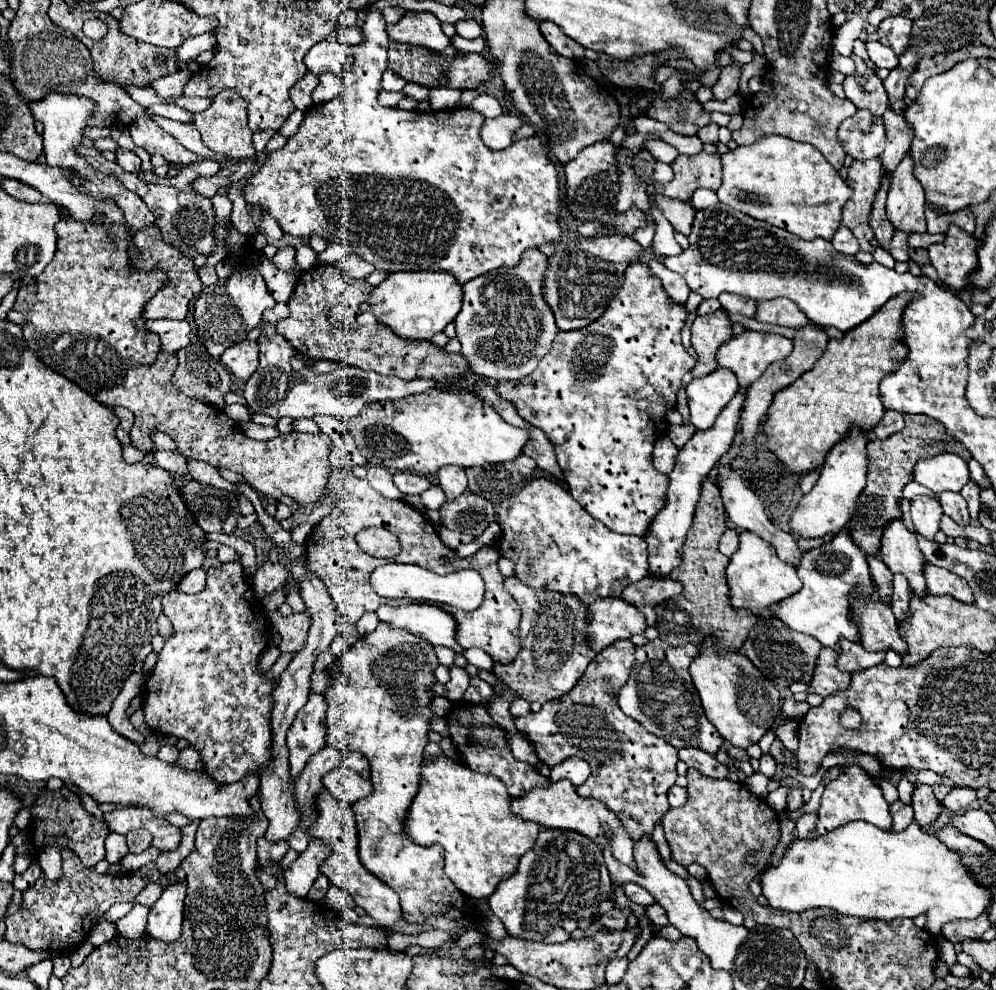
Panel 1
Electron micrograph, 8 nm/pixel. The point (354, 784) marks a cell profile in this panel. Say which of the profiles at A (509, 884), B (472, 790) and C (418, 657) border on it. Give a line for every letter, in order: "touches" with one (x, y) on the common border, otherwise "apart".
A: apart
B: apart
C: touches (367, 795)

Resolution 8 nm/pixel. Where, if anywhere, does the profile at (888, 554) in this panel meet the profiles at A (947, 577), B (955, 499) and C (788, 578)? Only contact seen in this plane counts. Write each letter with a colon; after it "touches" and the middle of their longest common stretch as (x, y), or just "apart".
A: touches (924, 577)
B: apart
C: apart

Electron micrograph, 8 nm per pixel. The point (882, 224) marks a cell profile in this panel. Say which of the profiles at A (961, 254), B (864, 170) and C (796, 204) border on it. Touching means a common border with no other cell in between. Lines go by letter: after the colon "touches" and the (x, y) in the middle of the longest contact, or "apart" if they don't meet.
A: apart
B: touches (872, 207)
C: apart

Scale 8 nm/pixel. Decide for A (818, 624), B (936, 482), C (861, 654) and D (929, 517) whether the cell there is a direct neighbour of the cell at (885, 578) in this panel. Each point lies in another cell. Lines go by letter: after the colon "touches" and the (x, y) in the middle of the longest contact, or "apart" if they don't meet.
A: touches (869, 568)
B: apart
C: apart
D: apart

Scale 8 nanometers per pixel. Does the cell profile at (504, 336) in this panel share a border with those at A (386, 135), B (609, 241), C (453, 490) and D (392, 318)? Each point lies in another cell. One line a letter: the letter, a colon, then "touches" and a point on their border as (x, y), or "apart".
A: touches (502, 269)
B: touches (545, 298)
C: apart
D: touches (461, 303)

